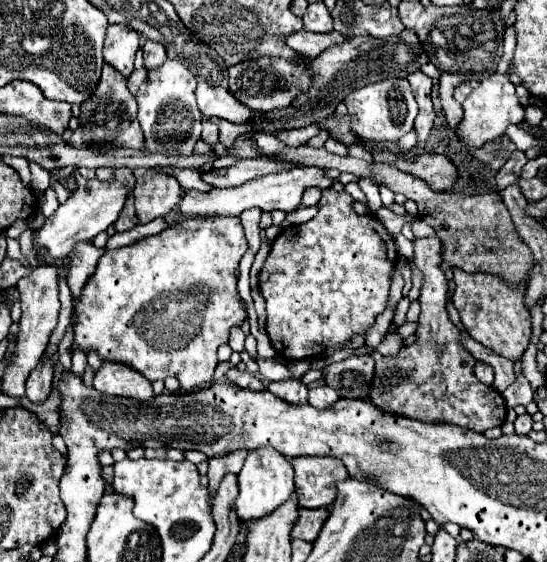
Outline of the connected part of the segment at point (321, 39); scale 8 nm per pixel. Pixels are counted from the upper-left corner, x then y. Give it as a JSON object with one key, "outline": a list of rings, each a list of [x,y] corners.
{"outline":[[[299,30],[293,32],[287,38],[287,44],[297,50],[301,56],[305,58],[315,58],[319,56],[323,50],[335,46],[335,44],[343,44],[347,40],[347,36],[343,36],[341,32],[327,32],[327,34],[315,34],[315,32],[307,32],[307,30]]]}

